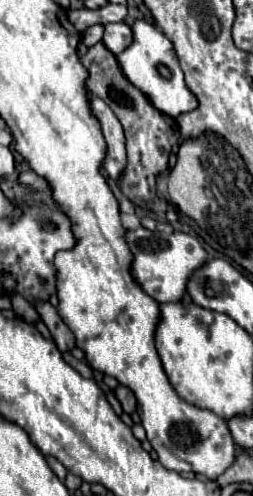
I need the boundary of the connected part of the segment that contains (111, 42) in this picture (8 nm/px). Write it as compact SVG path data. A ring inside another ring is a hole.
M108 23L104 31L104 45L114 53L122 53L132 41L132 29L126 23Z

